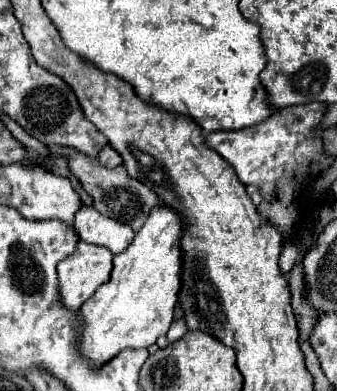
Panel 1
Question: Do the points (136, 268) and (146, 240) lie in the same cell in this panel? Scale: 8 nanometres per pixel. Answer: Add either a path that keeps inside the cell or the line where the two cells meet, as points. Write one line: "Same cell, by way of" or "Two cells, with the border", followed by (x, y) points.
Same cell, by way of (144, 254)

